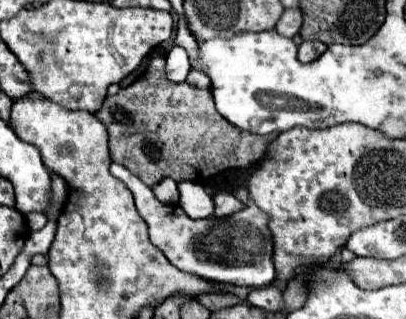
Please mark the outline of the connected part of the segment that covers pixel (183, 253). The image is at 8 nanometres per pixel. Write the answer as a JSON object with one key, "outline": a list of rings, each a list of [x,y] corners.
{"outline":[[[112,162],[110,173],[119,181],[125,181],[129,191],[135,197],[135,205],[139,215],[149,225],[151,241],[165,253],[169,263],[177,269],[203,277],[213,283],[229,283],[239,287],[265,287],[275,279],[275,265],[273,265],[273,235],[269,229],[269,217],[261,213],[261,209],[251,201],[247,207],[237,211],[229,217],[209,217],[195,221],[179,209],[179,205],[165,205],[161,203],[153,191],[135,177],[127,167]]]}

